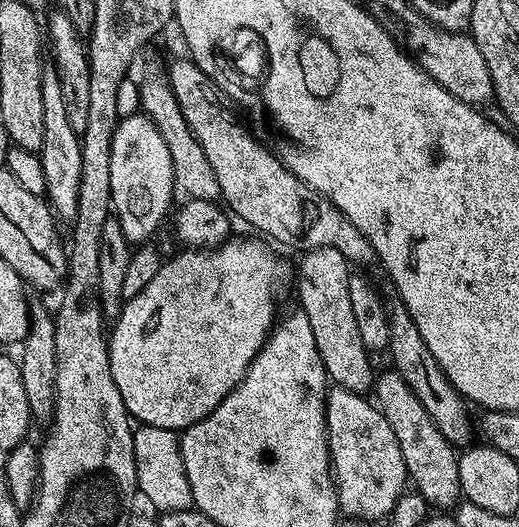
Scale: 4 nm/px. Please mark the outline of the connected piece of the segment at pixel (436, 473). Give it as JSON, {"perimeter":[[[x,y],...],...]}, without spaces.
{"perimeter":[[[387,370],[375,376],[374,402],[386,417],[386,421],[390,421],[394,437],[398,437],[398,449],[402,449],[402,461],[408,470],[409,480],[413,484],[416,482],[415,490],[433,508],[455,508],[462,499],[458,481],[457,448],[450,441],[446,441],[442,433],[438,433],[438,425],[430,421],[426,409],[422,409],[422,401],[414,397],[414,389],[406,385],[406,381],[396,370]]]}

